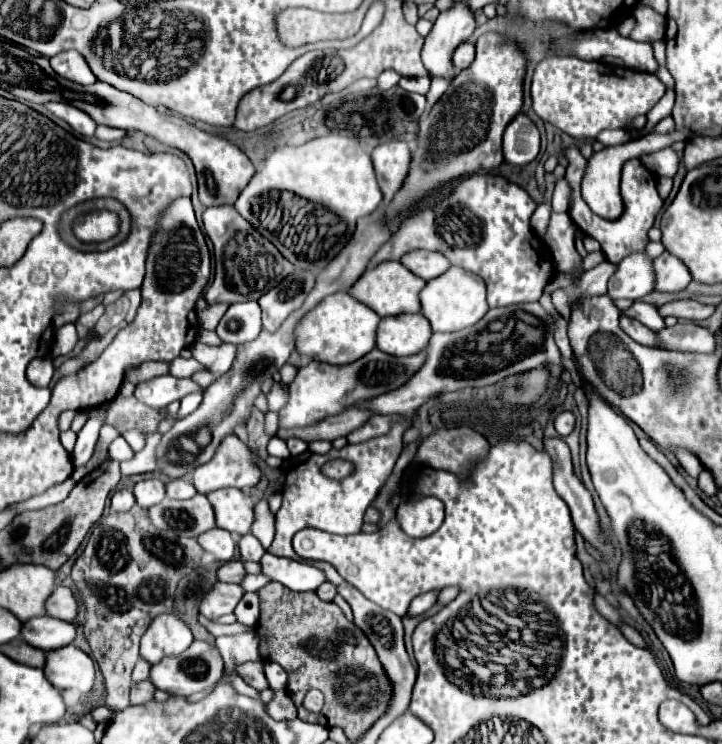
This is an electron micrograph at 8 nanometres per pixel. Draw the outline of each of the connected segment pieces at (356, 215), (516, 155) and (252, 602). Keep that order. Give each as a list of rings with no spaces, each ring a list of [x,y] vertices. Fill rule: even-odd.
[[[329,134],[301,146],[275,148],[267,156],[263,170],[245,186],[235,206],[291,264],[319,274],[347,246],[357,220],[375,212],[381,200],[383,194],[369,152],[359,140]]]
[[[519,114],[511,120],[503,134],[503,156],[513,166],[525,166],[539,154],[539,130],[525,116]]]
[[[247,592],[235,608],[237,620],[247,626],[255,626],[255,622],[259,620],[259,602],[261,600],[259,600],[257,592]]]

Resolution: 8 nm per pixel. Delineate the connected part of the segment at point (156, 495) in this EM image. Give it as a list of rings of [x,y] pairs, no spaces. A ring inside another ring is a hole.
[[[157,478],[141,480],[141,482],[135,484],[133,494],[135,494],[139,506],[151,508],[151,506],[159,504],[165,498],[165,484],[161,480],[157,480]]]

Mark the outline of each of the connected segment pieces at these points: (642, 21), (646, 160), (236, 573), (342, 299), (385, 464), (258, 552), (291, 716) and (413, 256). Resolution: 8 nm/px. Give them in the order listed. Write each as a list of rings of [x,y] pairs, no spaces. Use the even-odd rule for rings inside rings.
[[[639,2],[633,16],[637,20],[635,30],[631,32],[633,40],[653,42],[653,40],[665,38],[665,22],[667,22],[667,18],[661,16],[659,12],[655,12],[651,6]]]
[[[671,147],[663,148],[653,154],[645,154],[641,156],[641,162],[657,176],[675,176],[679,166],[679,158]]]
[[[231,560],[231,562],[225,562],[225,564],[219,568],[217,576],[219,576],[221,582],[235,582],[235,584],[241,584],[243,578],[247,576],[247,570],[245,570],[245,566],[243,566],[241,560],[237,560],[237,562]]]
[[[337,292],[323,298],[299,324],[297,324],[297,350],[303,356],[321,360],[327,364],[349,364],[365,356],[375,348],[377,326],[381,316],[377,316],[369,306],[361,304],[347,292]]]
[[[397,422],[385,438],[373,438],[361,444],[347,444],[341,450],[331,450],[325,456],[311,454],[307,462],[297,464],[293,470],[287,472],[285,484],[283,484],[283,504],[279,512],[275,514],[275,540],[269,548],[271,554],[275,556],[285,556],[291,560],[303,561],[299,557],[293,546],[291,538],[303,530],[303,528],[312,527],[332,534],[359,534],[363,526],[363,516],[365,510],[371,506],[371,502],[379,496],[381,488],[385,486],[387,478],[393,472],[393,466],[403,450],[403,432],[405,432],[407,422]],[[343,458],[351,460],[355,464],[355,472],[347,476],[345,480],[329,480],[321,474],[321,466],[329,460]]]
[[[245,534],[239,540],[239,550],[241,550],[241,558],[243,560],[251,560],[251,562],[261,562],[261,556],[265,554],[261,542],[253,536],[253,534]]]
[[[275,692],[275,702],[269,702],[269,714],[275,720],[295,720],[297,708],[287,692]]]
[[[413,250],[405,254],[405,258],[401,258],[401,264],[413,270],[413,274],[417,274],[423,280],[437,278],[451,268],[451,262],[443,254],[429,250]]]

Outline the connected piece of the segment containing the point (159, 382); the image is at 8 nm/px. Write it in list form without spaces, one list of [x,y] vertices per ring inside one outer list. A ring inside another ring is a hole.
[[[171,374],[167,376],[157,376],[147,382],[137,384],[135,388],[135,398],[155,410],[167,408],[171,402],[181,400],[183,396],[201,390],[191,378],[175,378]]]

